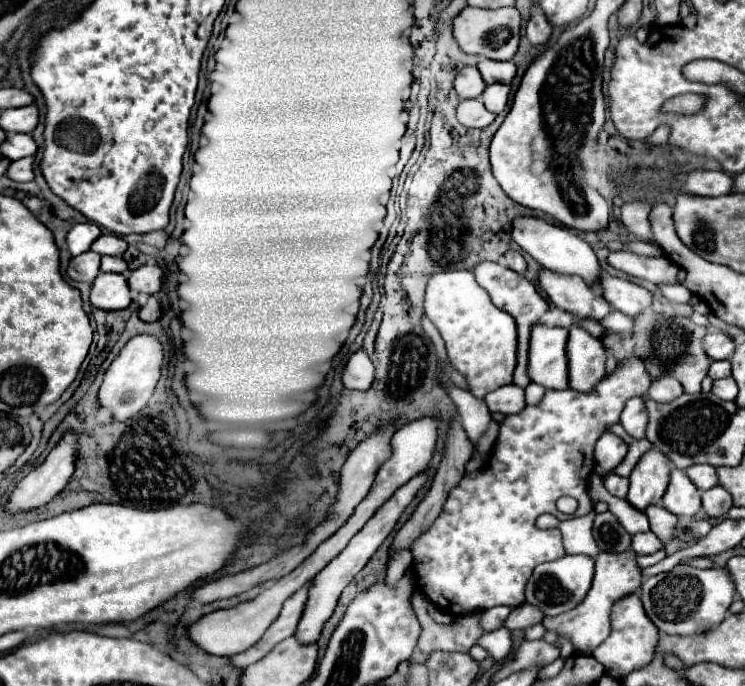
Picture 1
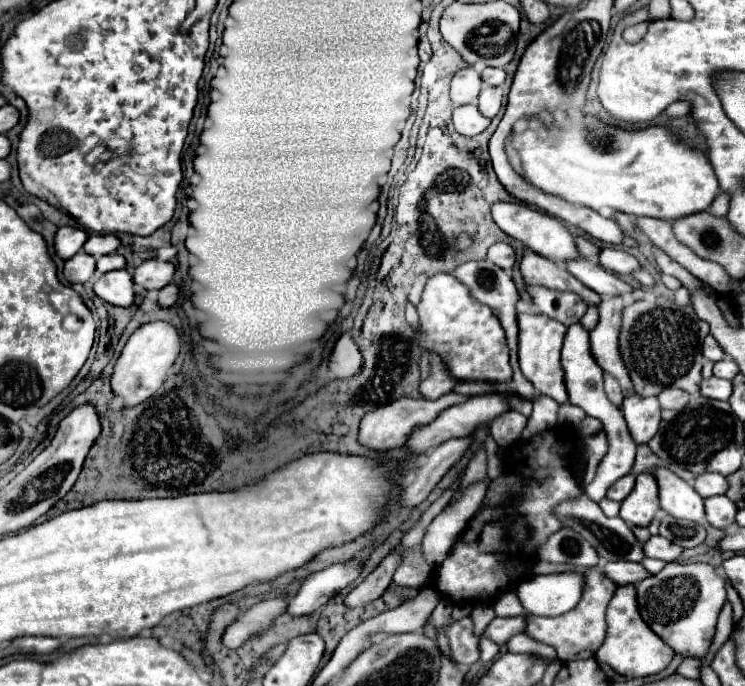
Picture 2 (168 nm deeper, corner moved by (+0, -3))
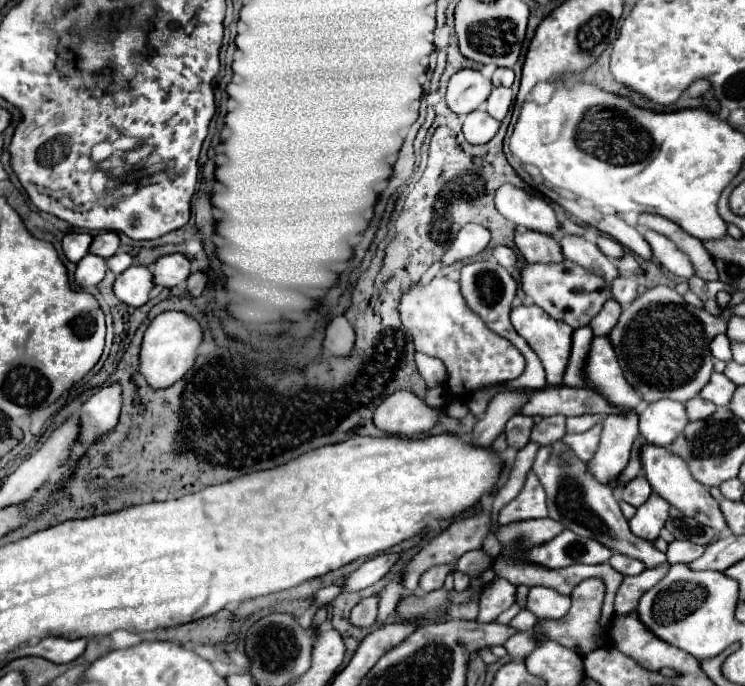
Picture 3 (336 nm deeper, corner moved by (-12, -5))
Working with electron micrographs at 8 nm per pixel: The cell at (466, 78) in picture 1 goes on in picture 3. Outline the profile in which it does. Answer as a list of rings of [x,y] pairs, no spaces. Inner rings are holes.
[[[466,68],[456,72],[450,78],[446,102],[452,112],[456,112],[458,116],[464,116],[480,108],[488,100],[490,92],[492,92],[492,82],[484,78],[478,70]]]

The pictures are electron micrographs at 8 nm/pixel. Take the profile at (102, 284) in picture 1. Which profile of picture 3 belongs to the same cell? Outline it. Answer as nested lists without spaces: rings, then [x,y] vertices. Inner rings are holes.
[[[130,266],[124,270],[114,282],[114,294],[128,306],[140,308],[150,300],[152,290],[152,274],[144,266]]]

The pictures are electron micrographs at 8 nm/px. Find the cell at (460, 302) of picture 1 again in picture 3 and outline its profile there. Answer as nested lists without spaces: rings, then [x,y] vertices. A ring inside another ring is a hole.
[[[436,276],[426,286],[414,284],[402,298],[398,310],[404,328],[414,338],[416,350],[440,358],[446,364],[446,390],[450,396],[468,396],[484,386],[514,380],[524,370],[524,356],[506,338],[488,330],[484,320],[468,308],[458,280]]]

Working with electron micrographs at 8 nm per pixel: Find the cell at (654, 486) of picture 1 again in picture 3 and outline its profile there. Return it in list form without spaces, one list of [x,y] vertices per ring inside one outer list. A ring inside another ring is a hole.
[[[650,494],[650,498],[636,510],[634,518],[630,520],[630,530],[646,540],[656,540],[660,536],[660,530],[664,522],[668,520],[668,510],[670,504],[660,498],[658,494]]]

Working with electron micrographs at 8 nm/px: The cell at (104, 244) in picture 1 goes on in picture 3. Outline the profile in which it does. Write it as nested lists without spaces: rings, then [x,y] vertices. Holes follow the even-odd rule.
[[[100,232],[94,236],[90,252],[102,258],[110,258],[118,252],[118,246],[120,246],[120,238],[116,232]]]

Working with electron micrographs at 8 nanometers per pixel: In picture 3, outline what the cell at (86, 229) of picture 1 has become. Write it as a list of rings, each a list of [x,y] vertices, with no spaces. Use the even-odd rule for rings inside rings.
[[[68,232],[62,240],[62,250],[70,262],[80,262],[90,248],[92,236],[88,232]]]

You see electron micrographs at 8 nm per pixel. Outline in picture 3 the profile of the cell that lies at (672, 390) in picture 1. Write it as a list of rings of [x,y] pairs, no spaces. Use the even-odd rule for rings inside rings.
[[[700,396],[696,398],[690,398],[688,402],[684,402],[686,406],[686,412],[688,412],[688,418],[690,420],[696,420],[696,418],[708,418],[708,414],[712,414],[712,410],[716,410],[716,406]]]

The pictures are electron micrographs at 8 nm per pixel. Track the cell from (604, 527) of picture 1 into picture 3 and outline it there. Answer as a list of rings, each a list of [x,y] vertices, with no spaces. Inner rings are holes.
[[[562,440],[552,444],[552,446],[542,446],[536,454],[532,470],[534,470],[540,484],[546,490],[548,516],[552,520],[564,524],[564,528],[576,532],[578,536],[586,536],[586,538],[592,538],[592,540],[604,544],[612,552],[618,552],[618,554],[624,554],[624,556],[630,556],[630,558],[636,558],[636,560],[644,562],[646,568],[652,568],[652,566],[658,566],[658,564],[666,562],[664,552],[656,550],[652,542],[648,542],[644,538],[638,538],[630,532],[628,520],[622,516],[612,488],[610,486],[600,486],[600,482],[596,482],[592,478],[592,474],[588,474],[586,464],[580,462],[564,446]]]

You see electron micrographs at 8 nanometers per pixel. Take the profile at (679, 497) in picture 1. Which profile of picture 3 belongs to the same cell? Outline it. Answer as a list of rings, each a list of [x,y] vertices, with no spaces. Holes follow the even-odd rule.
[[[644,446],[644,454],[642,454],[642,470],[644,470],[644,476],[648,478],[652,490],[662,496],[666,502],[670,502],[674,508],[678,508],[684,516],[690,516],[690,518],[696,518],[700,524],[704,526],[710,526],[714,530],[724,530],[726,528],[726,520],[718,508],[718,502],[710,496],[708,488],[700,482],[696,482],[692,478],[692,474],[688,472],[688,466],[686,462],[680,458],[680,456],[674,456],[674,454],[668,454],[666,448],[660,448],[660,446]]]

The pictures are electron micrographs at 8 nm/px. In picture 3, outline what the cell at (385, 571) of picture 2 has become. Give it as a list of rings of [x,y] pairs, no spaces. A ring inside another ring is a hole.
[[[370,596],[370,598],[362,600],[362,602],[358,602],[352,608],[350,622],[354,626],[370,626],[370,624],[374,624],[376,616],[378,616],[378,602],[380,602],[378,596]]]

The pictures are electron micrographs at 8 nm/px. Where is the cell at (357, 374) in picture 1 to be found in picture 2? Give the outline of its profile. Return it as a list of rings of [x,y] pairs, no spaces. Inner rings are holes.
[[[342,334],[330,352],[330,362],[328,362],[328,372],[332,378],[352,378],[358,374],[362,368],[362,358],[360,350],[350,338],[350,334]]]

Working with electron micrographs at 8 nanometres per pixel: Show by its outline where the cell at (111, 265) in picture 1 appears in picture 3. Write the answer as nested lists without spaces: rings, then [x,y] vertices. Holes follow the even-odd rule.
[[[120,252],[120,254],[114,254],[112,258],[108,258],[106,262],[108,262],[108,268],[118,276],[118,274],[122,274],[126,268],[130,268],[134,264],[134,258],[130,254]]]

